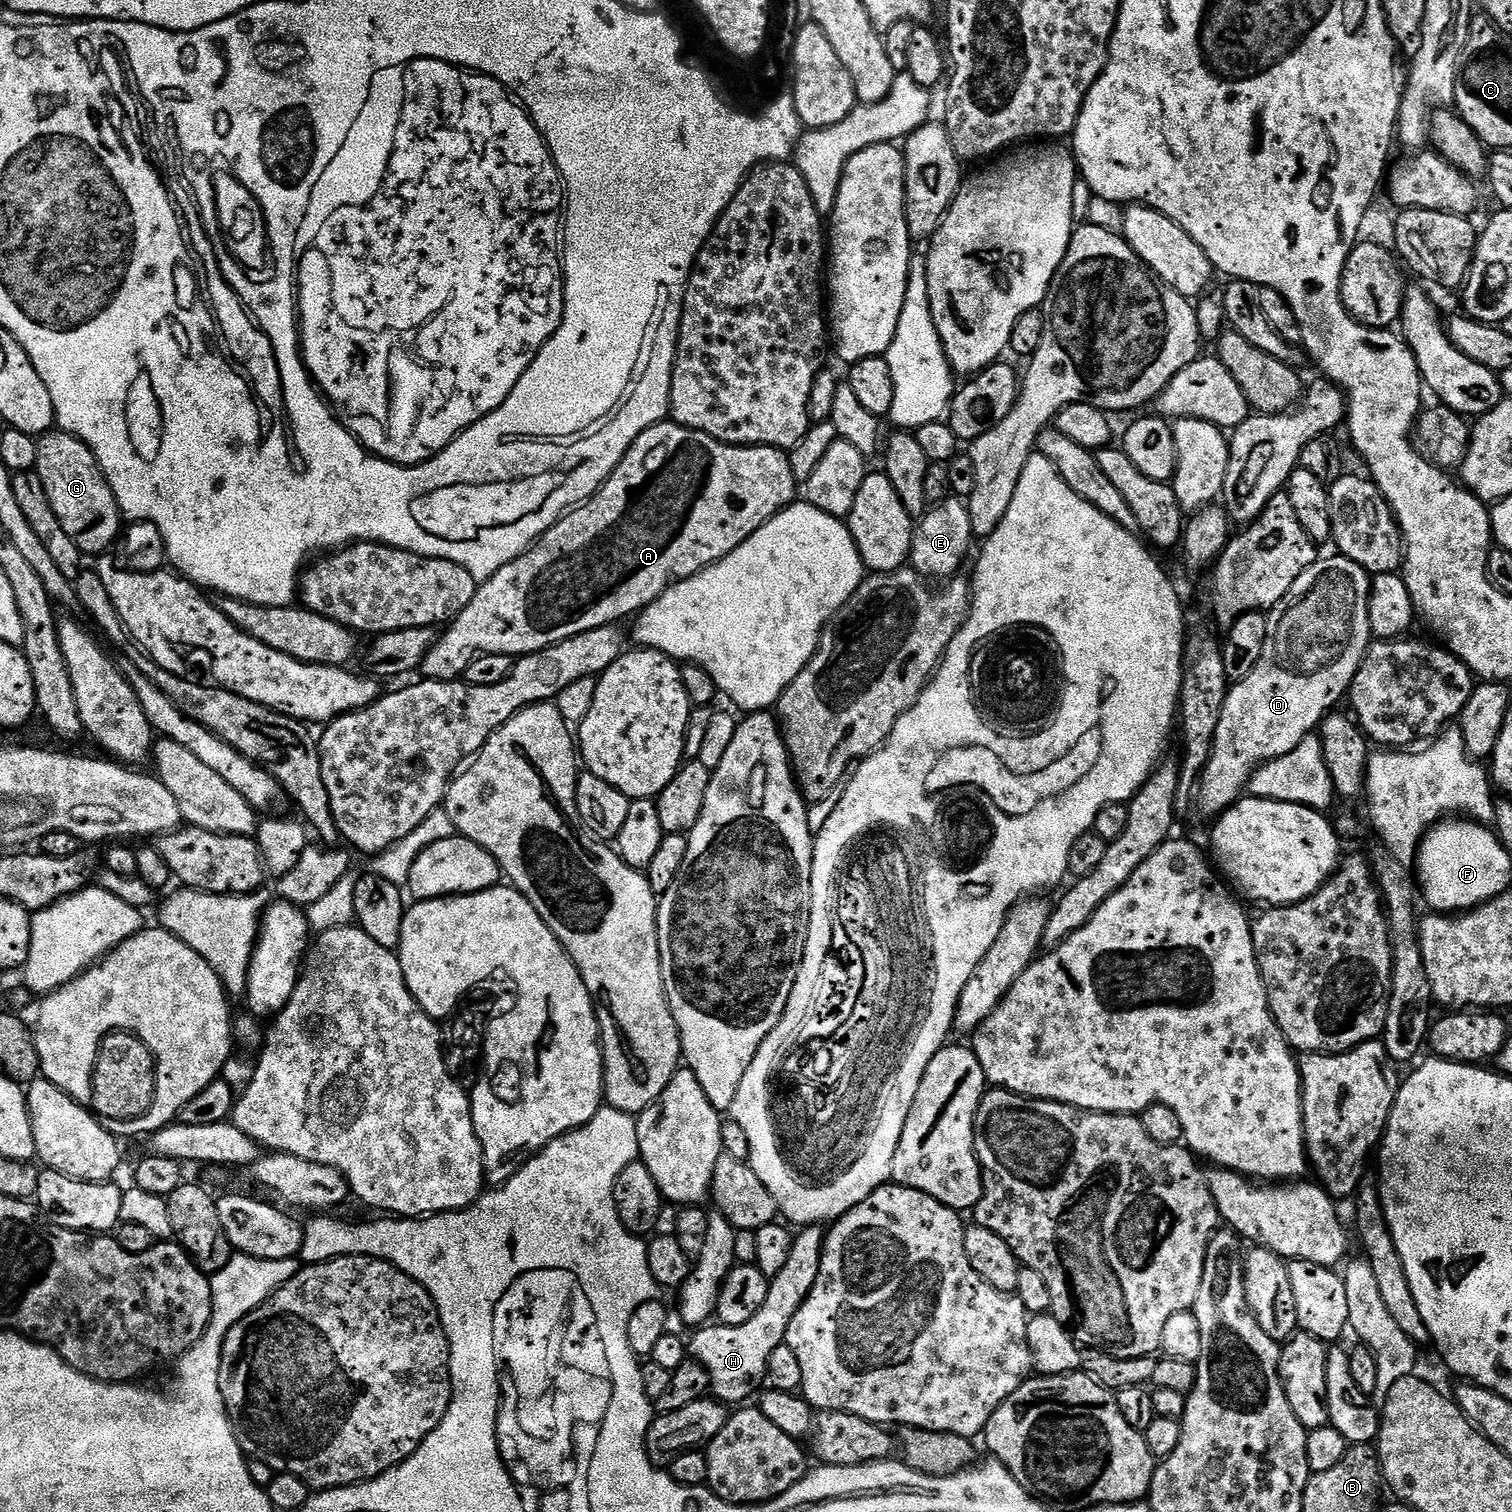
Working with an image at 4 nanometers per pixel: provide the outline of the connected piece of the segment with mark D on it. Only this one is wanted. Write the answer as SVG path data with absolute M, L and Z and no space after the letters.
M1331 554L1325 558L1317 558L1317 560L1309 566L1306 571L1298 578L1298 582L1294 582L1294 586L1290 586L1290 590L1283 598L1273 606L1267 613L1268 625L1266 626L1266 646L1262 646L1262 658L1258 658L1258 666L1254 666L1254 670L1250 670L1250 674L1246 674L1246 678L1235 681L1229 687L1228 697L1222 706L1222 718L1218 722L1218 730L1214 733L1214 744L1210 750L1210 758L1206 762L1206 770L1200 779L1200 790L1198 793L1199 811L1204 811L1209 818L1215 818L1221 812L1225 812L1231 804L1235 804L1237 800L1245 795L1246 789L1251 785L1252 776L1264 764L1269 764L1271 760L1282 758L1286 754L1290 754L1297 748L1301 742L1309 739L1319 729L1324 717L1329 715L1337 707L1336 704L1340 699L1349 695L1352 683L1354 682L1354 674L1358 674L1358 666L1364 661L1364 656L1368 652L1369 644L1373 643L1374 637L1372 627L1370 626L1370 598L1372 597L1372 581L1373 577L1362 566L1358 566L1358 562L1350 562L1350 558L1339 554Z

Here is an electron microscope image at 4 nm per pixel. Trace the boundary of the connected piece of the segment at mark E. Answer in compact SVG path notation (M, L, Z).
M949 498L941 504L933 504L919 517L912 534L912 554L910 566L932 582L944 582L955 577L964 564L968 551L972 548L974 537L970 526L970 510L960 498Z

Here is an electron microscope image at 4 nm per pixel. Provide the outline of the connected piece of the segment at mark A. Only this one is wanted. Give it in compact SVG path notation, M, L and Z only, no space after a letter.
M661 422L650 426L645 432L638 434L638 438L632 443L630 450L626 450L622 462L618 462L612 476L589 500L565 512L556 521L555 526L549 528L528 551L522 553L518 558L514 558L506 566L502 566L502 570L495 572L490 579L483 581L477 587L474 598L470 598L470 606L466 606L466 610L462 610L462 614L454 617L437 635L436 645L428 651L424 659L423 675L429 680L459 680L463 677L466 666L470 666L470 662L475 656L485 656L486 654L502 654L513 658L529 656L532 652L540 652L566 638L574 638L586 630L616 624L621 622L620 620L626 619L627 616L635 617L643 612L646 606L650 606L650 602L659 598L673 582L693 576L695 572L709 568L716 561L728 556L742 542L746 542L746 538L750 538L750 534L754 534L757 528L793 503L797 496L798 483L792 473L787 451L779 448L724 444L720 440L710 438L704 432L695 432L693 428L683 428L682 425L671 422Z

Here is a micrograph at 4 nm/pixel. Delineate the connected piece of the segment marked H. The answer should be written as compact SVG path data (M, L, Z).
M804 1226L795 1233L786 1267L771 1277L766 1302L762 1302L762 1310L758 1310L750 1322L742 1322L742 1326L716 1322L711 1326L697 1327L693 1331L696 1333L692 1340L690 1336L690 1356L698 1361L706 1374L710 1374L710 1392L715 1399L728 1406L740 1406L759 1384L765 1383L766 1362L770 1362L770 1354L774 1354L774 1350L778 1350L778 1346L787 1341L790 1322L794 1314L798 1314L802 1302L818 1278L825 1235L825 1229L820 1226Z

